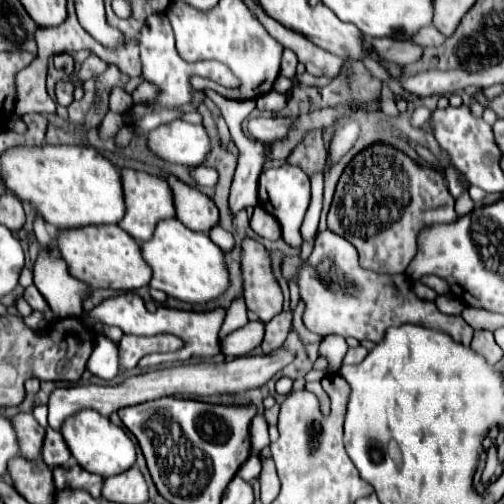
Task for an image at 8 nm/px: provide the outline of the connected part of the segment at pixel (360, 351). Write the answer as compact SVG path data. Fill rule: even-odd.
M362 345L356 347L356 349L348 349L348 353L346 353L346 357L344 357L344 363L348 363L348 365L350 365L350 363L352 363L352 365L362 363L366 355L368 355L368 349L364 349Z

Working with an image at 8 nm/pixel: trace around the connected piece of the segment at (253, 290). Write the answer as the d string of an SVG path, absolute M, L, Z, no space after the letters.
M242 239L242 281L246 305L262 321L270 321L282 311L282 289L272 273L270 253L254 239Z

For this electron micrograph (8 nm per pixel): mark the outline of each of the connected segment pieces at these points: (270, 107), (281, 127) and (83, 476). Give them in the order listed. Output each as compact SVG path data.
M270 91L266 95L260 95L256 99L256 107L260 111L270 111L270 113L278 113L288 105L288 95L286 93L278 93L278 91Z
M254 117L248 121L248 133L256 141L274 141L274 137L282 137L282 133L290 129L290 121L294 121L294 117Z
M74 459L66 465L60 465L58 469L52 471L54 475L54 485L56 489L86 489L92 497L100 497L100 489L102 489L102 477L88 473L86 469L82 469Z

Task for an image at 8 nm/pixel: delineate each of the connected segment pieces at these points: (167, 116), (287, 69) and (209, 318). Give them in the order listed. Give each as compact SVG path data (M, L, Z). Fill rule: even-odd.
M162 13L160 15L150 15L146 19L146 25L142 27L142 31L138 35L138 47L140 47L140 57L142 57L144 71L148 71L148 81L152 81L160 87L160 95L158 95L156 103L160 103L164 107L162 111L154 111L154 105L134 105L138 131L142 135L146 135L150 129L158 127L160 123L168 123L168 121L174 121L174 119L180 117L180 113L174 107L182 105L182 103L190 103L190 99L192 99L190 77L192 75L205 73L207 77L217 78L219 84L226 88L237 88L240 84L226 65L222 65L218 61L202 61L202 63L182 61L182 57L178 55L178 51L174 47L174 33L172 33L172 27L168 23L168 17L162 15Z
M284 49L281 59L280 75L293 78L296 75L298 59L295 53L289 49Z
M128 291L128 293L120 293L114 295L110 299L104 299L100 305L96 305L86 317L84 321L94 327L94 323L106 323L106 325L116 325L120 327L124 333L132 333L132 335L158 335L158 333L172 333L178 335L186 341L186 345L174 353L166 353L166 359L158 359L158 353L150 353L146 355L138 367L160 367L162 363L174 363L174 361L186 361L190 357L214 357L220 353L220 341L218 341L218 333L222 327L222 321L226 317L224 309L212 309L212 311L202 311L202 313L194 313L194 311L180 311L180 309L170 309L170 307L158 307L154 313L150 313L144 307L144 301Z

